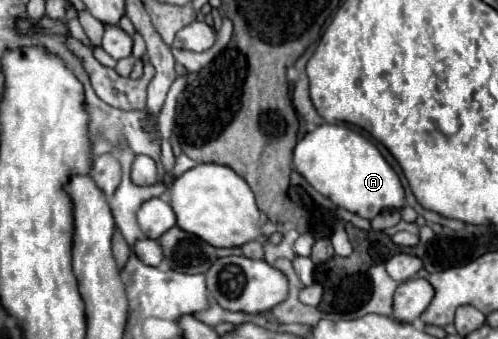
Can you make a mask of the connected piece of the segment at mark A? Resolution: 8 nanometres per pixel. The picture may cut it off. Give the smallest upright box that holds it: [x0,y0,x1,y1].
[294,124,404,220]

